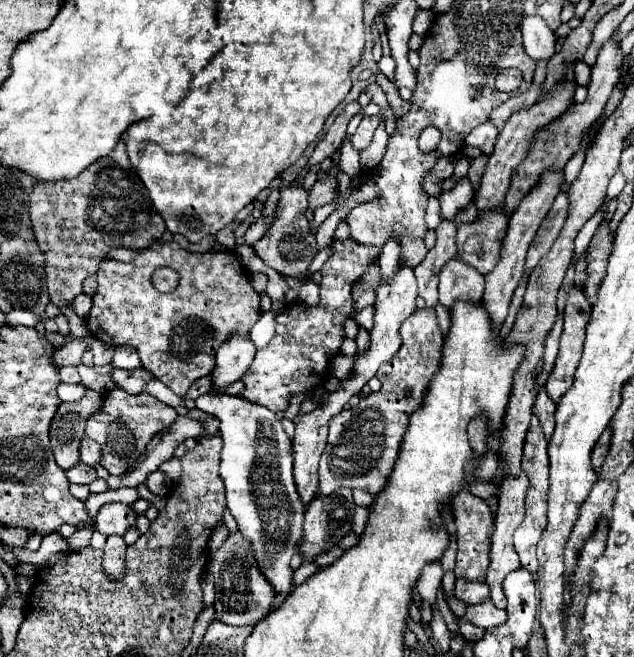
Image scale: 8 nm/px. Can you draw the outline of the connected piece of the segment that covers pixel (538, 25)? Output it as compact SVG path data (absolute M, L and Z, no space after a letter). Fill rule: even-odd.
M525 17L521 23L525 53L533 61L549 61L555 55L555 35L541 17Z

